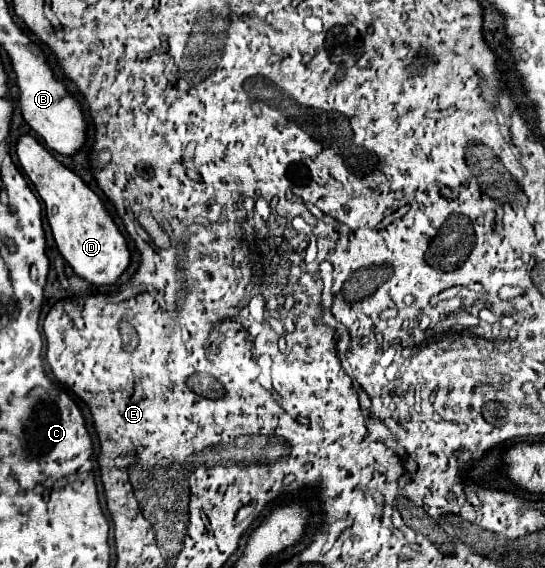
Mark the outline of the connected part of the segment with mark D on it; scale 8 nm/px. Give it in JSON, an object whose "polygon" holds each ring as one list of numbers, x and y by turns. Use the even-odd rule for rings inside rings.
{"polygon":[[23,135,19,139,17,157,23,171,27,173,27,177,31,179,39,197,45,203,45,215,57,241,57,247,65,261,73,267,75,275,95,287,113,285,131,265,131,251,125,235,117,229,103,201,81,181,81,177,63,167,31,135]]}

